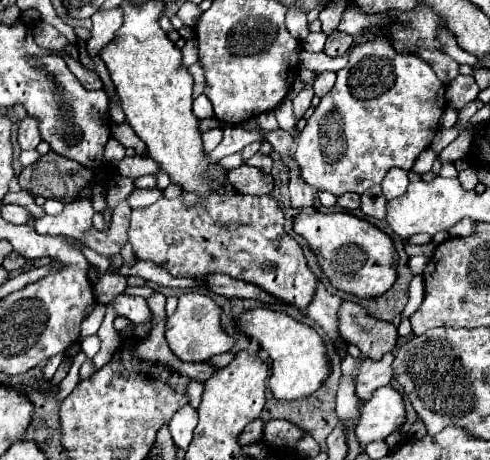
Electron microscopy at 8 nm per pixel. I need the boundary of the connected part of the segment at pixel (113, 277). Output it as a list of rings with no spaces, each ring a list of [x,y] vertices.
[[[109,271],[94,284],[97,303],[108,304],[127,287],[127,279],[116,271]]]

